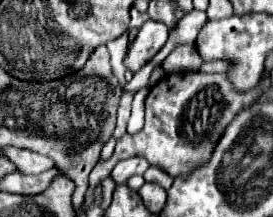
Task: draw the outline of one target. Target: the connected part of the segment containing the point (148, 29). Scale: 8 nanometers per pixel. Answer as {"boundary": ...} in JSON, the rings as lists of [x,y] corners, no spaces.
{"boundary":[[[147,20],[125,50],[125,56],[123,56],[125,68],[131,72],[139,72],[163,48],[163,44],[167,42],[167,36],[169,36],[169,28],[165,24]]]}

